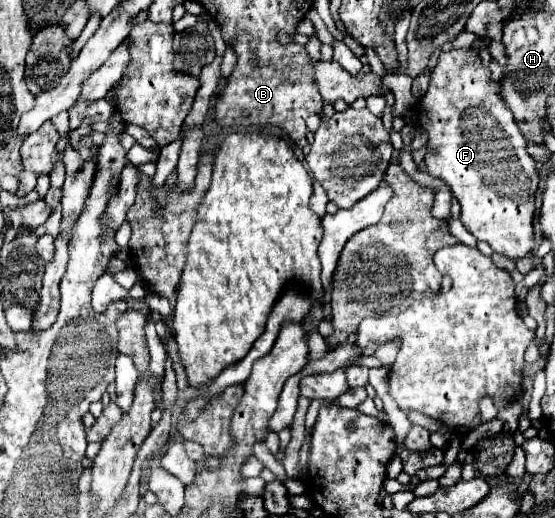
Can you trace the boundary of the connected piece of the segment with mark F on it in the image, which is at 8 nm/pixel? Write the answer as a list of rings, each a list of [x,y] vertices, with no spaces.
[[[451,49],[439,55],[437,65],[431,71],[429,89],[419,101],[419,125],[427,133],[427,173],[441,179],[451,187],[455,199],[461,205],[461,223],[479,241],[487,241],[493,251],[519,259],[533,249],[533,213],[535,191],[539,173],[535,159],[525,149],[525,137],[521,135],[511,109],[501,97],[501,83],[491,79],[491,71],[483,65],[481,57],[473,49]]]

